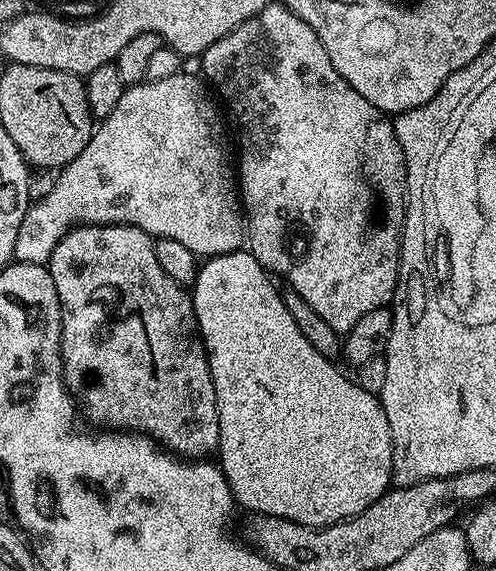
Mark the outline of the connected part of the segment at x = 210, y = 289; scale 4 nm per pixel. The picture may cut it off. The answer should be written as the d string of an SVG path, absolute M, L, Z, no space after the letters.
M237 250L221 256L207 257L196 269L196 280L190 285L192 309L196 315L196 327L204 341L204 349L208 352L210 374L214 378L216 405L218 406L218 426L220 427L220 446L218 463L224 471L226 482L230 486L232 496L241 509L249 508L249 513L261 516L277 516L290 522L305 524L311 528L325 528L328 524L338 524L364 512L392 484L392 431L390 422L386 422L384 407L380 405L379 395L375 391L367 392L360 384L355 384L348 376L343 376L336 369L337 365L327 360L310 341L298 330L294 318L290 318L290 310L286 310L281 289L276 289L273 277L268 269L263 268L251 251Z

